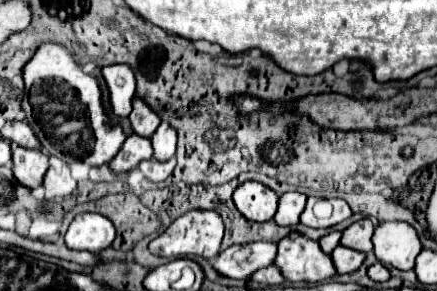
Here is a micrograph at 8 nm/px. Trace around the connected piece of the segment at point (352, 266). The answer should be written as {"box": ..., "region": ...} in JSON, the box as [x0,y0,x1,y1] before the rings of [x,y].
{"box":[331,244,365,274],"region":[[[341,244],[331,252],[331,258],[333,258],[333,264],[339,274],[351,274],[351,272],[359,270],[359,266],[365,262],[363,252],[355,252],[355,250],[345,248]]]}

